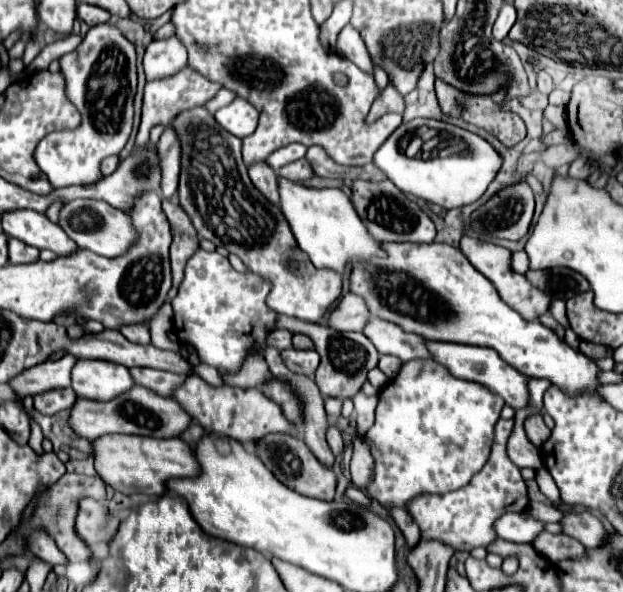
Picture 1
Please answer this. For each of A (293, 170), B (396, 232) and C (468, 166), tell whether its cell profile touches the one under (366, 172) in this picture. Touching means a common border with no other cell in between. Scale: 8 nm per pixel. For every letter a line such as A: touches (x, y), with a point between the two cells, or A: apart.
A: touches (310, 165)
B: touches (367, 180)
C: touches (380, 169)

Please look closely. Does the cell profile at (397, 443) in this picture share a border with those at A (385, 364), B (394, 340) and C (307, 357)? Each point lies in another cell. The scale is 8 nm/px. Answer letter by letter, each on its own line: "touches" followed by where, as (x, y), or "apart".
A: touches (398, 371)
B: touches (417, 359)
C: apart

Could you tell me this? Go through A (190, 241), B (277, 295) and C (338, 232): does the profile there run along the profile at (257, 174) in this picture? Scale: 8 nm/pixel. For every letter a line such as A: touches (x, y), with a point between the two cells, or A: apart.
A: apart
B: touches (259, 191)
C: touches (278, 191)

